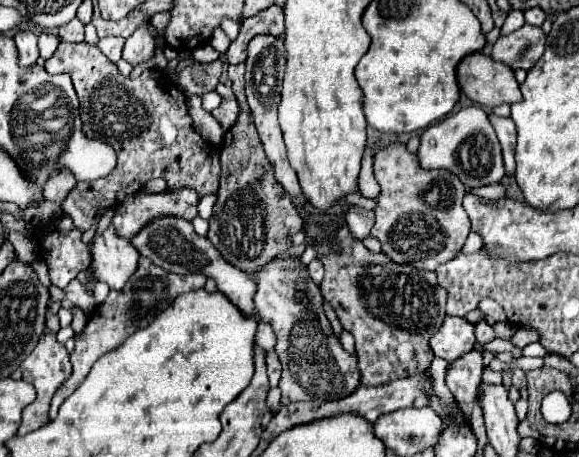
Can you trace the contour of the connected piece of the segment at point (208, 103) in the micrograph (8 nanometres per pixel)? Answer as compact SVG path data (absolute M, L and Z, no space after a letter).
M206 92L206 94L202 94L200 96L202 98L202 106L204 106L204 110L214 110L214 108L218 108L220 106L220 102L222 102L222 96L218 94L218 92Z

